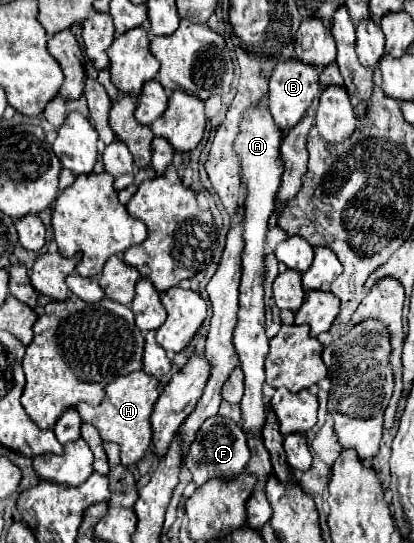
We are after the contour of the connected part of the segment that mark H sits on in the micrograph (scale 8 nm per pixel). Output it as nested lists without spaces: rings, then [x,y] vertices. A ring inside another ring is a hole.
[[[143,370],[131,372],[127,376],[119,376],[115,382],[111,382],[105,388],[105,398],[99,406],[89,406],[85,402],[77,404],[77,412],[83,418],[83,422],[93,424],[99,428],[99,436],[105,442],[115,442],[121,448],[121,464],[131,466],[137,460],[143,458],[151,444],[151,422],[149,416],[153,412],[153,406],[159,398],[159,382],[145,374]]]

